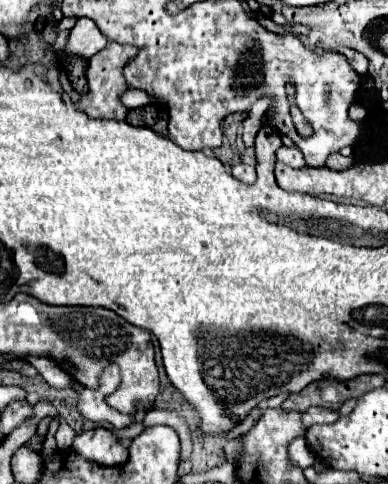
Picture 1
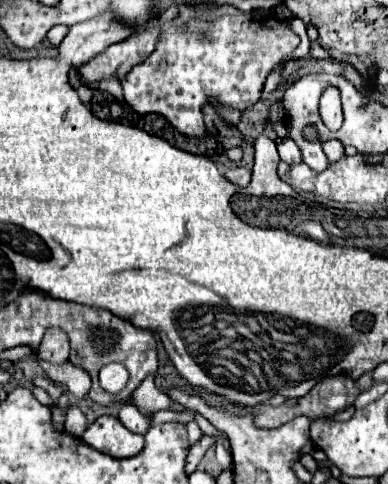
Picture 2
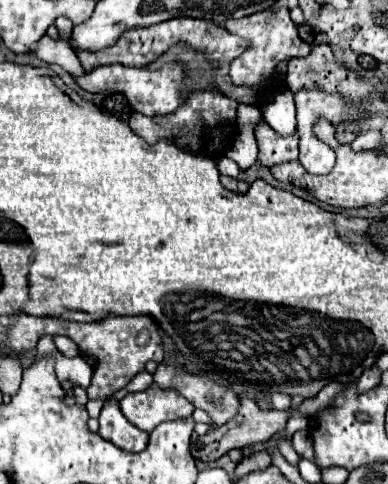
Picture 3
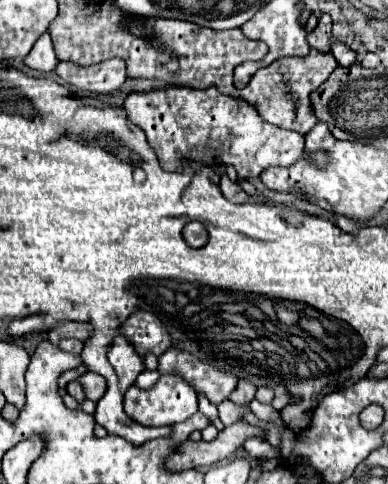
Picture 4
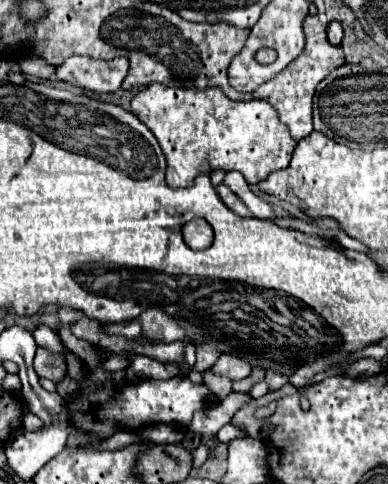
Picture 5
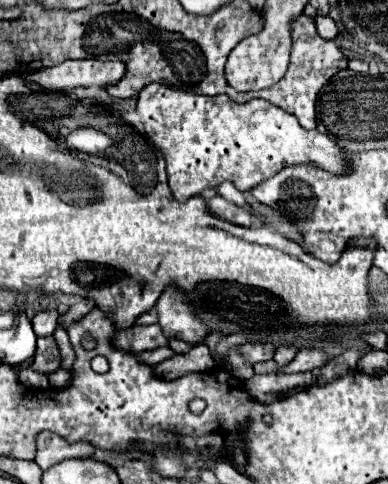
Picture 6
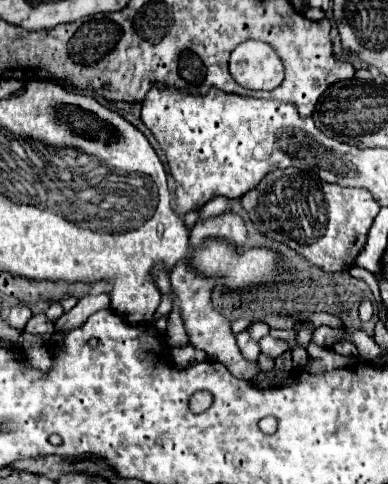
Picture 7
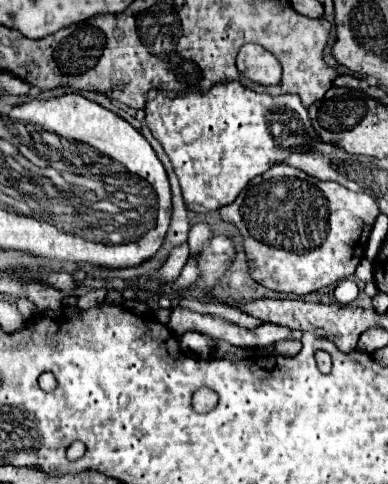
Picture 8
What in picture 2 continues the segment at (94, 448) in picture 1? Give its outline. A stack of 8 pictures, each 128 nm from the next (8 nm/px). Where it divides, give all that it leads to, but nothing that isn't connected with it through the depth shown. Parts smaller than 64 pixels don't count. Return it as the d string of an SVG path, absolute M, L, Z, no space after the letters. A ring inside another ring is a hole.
M100 416L92 426L88 426L82 440L92 448L116 458L134 456L144 448L144 436L130 432L114 416Z

